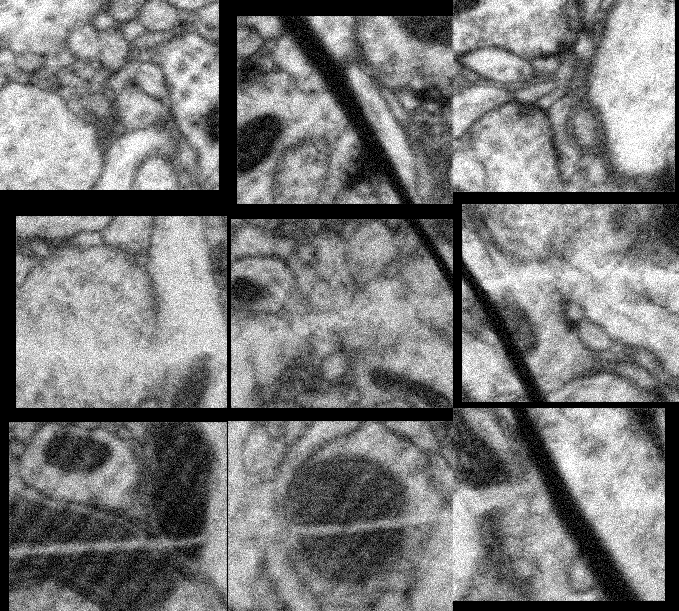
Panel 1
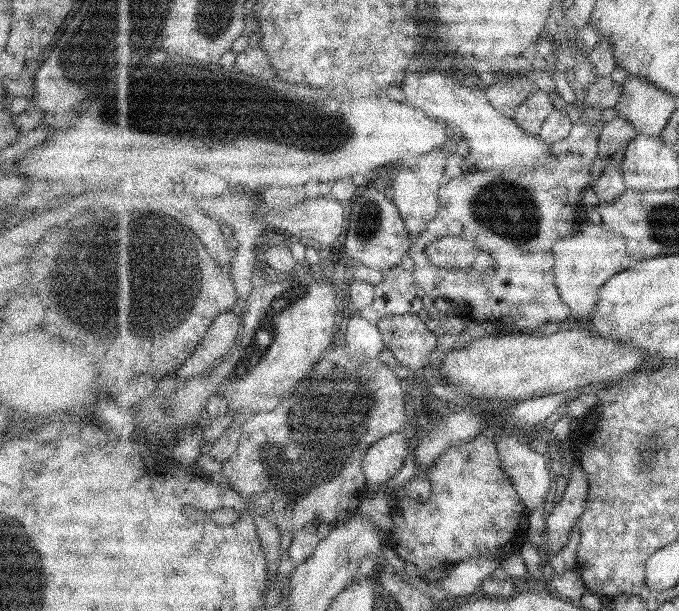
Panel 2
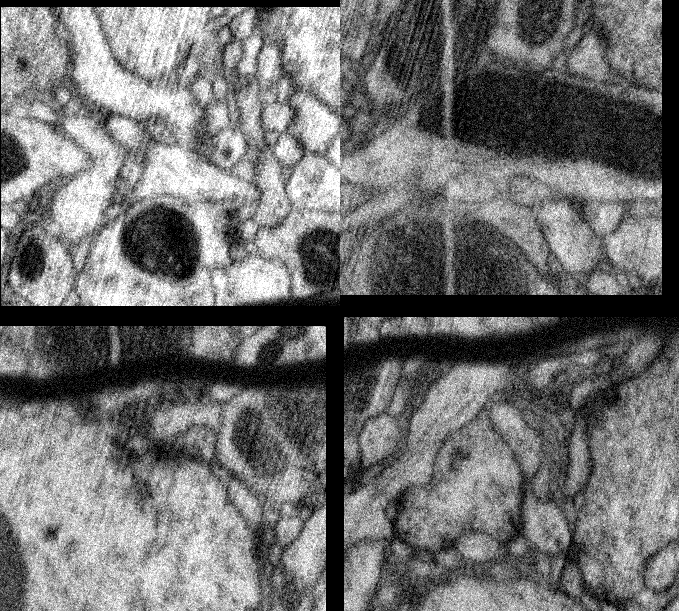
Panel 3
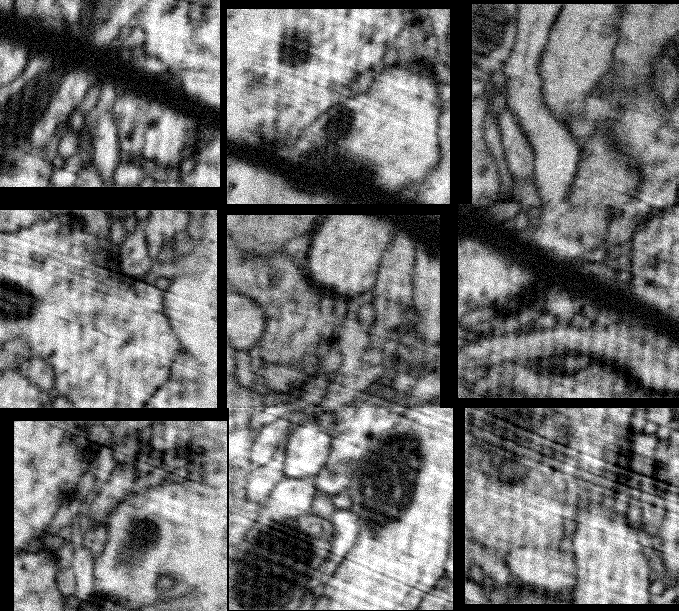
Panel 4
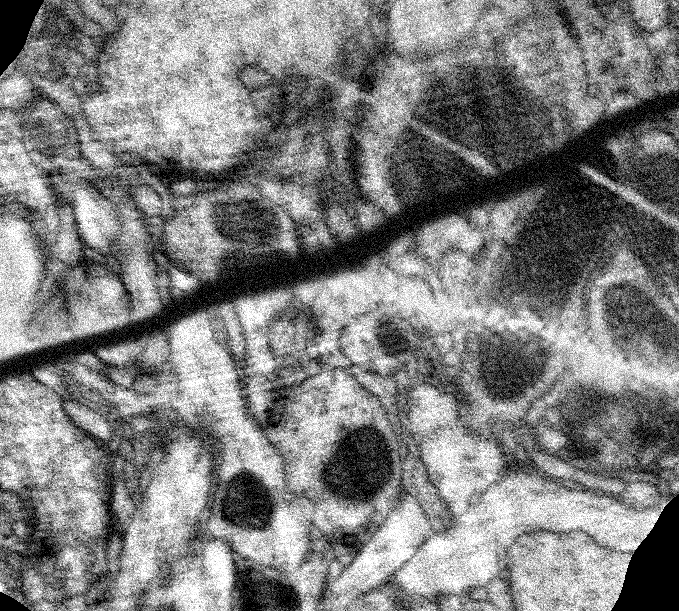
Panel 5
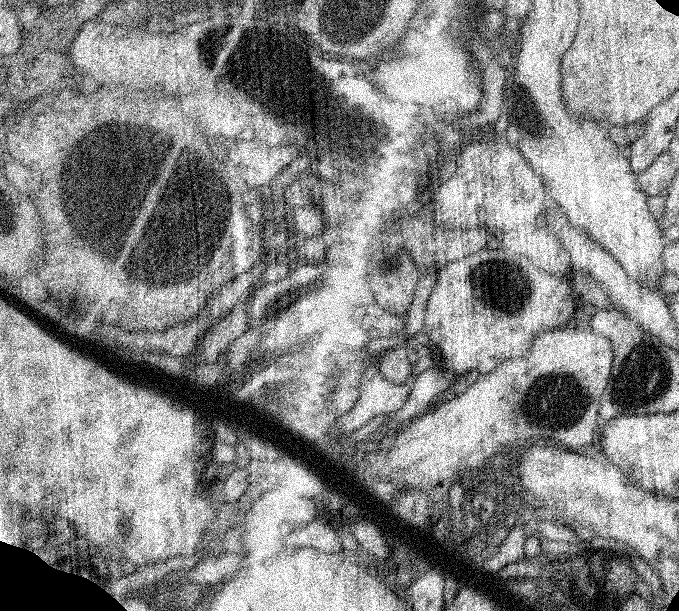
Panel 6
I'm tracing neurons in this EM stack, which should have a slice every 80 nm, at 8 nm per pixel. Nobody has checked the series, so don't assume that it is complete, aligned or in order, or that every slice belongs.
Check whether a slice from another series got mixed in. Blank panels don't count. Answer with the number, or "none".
4

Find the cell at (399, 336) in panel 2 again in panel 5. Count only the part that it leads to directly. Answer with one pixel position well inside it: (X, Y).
(289, 336)

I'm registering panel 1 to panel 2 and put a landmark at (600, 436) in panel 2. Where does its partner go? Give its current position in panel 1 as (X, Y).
(430, 68)

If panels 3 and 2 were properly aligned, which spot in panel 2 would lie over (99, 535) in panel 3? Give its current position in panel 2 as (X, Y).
(117, 544)

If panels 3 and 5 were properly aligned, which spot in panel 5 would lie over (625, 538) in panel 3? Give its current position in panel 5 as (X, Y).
(0, 417)

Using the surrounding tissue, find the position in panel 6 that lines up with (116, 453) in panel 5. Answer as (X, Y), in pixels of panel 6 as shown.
(501, 542)

